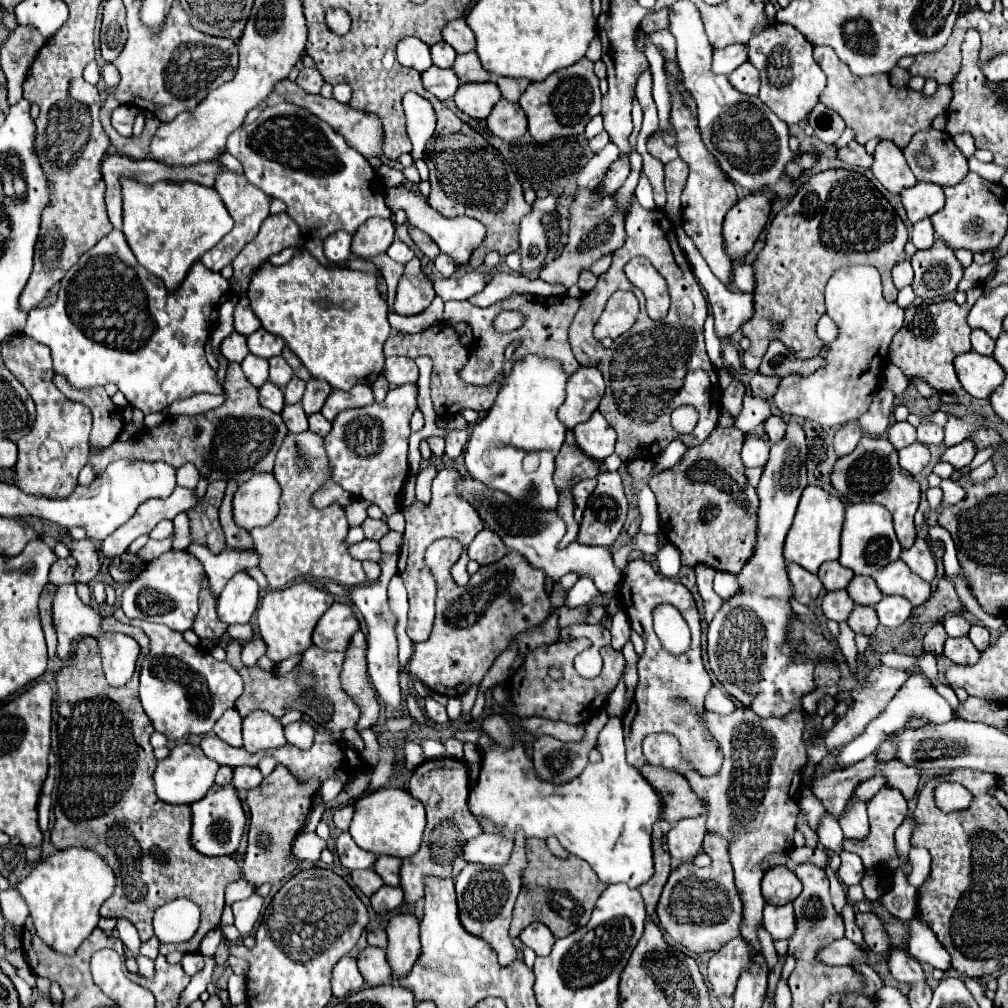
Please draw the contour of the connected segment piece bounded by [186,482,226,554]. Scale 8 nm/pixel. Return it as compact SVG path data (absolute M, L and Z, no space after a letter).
M226 482L208 484L208 492L200 500L200 504L196 504L196 508L190 508L186 512L190 518L192 540L208 546L210 552L214 552L214 554L218 554L226 546L224 532L218 522L218 508L222 504L224 492L226 492Z

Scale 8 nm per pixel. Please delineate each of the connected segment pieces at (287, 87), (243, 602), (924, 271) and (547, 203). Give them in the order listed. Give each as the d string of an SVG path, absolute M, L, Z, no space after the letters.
M282 80L278 86L276 86L276 92L278 94L286 94L286 100L310 110L312 114L316 114L318 118L322 118L324 122L328 122L338 134L342 134L346 138L346 142L358 150L362 156L380 156L382 152L382 130L380 130L380 120L376 120L374 114L366 114L366 112L360 112L360 110L354 110L354 108L348 108L348 104L340 104L336 100L326 100L322 96L314 96L314 94L306 94L302 92L294 82L290 80Z
M238 572L230 578L218 600L218 618L226 624L248 624L258 604L258 584L246 574Z
M936 240L928 250L918 250L910 262L916 274L912 282L914 294L924 300L954 292L962 280L962 264L942 240Z
M550 194L548 198L538 198L530 210L520 222L520 256L522 256L522 268L520 274L528 274L532 270L538 270L548 254L548 240L546 230L542 224L544 214L552 212L556 208L556 196Z

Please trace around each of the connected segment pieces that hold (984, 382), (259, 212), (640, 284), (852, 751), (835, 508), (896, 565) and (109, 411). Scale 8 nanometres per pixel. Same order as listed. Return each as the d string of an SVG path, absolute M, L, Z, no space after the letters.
M974 350L956 356L954 368L962 388L974 398L988 398L1006 376L1006 372L992 356L986 358Z
M224 166L224 172L220 172L220 176L216 176L216 184L214 184L214 190L220 194L226 210L230 212L230 216L234 218L234 228L232 232L228 232L212 250L208 250L204 256L202 256L202 264L214 272L220 272L224 266L228 266L236 254L250 242L254 240L254 236L258 234L260 230L260 224L270 216L270 198L260 192L260 188L248 184L246 176L244 174L234 174L232 170L228 170Z
M640 256L632 258L624 266L624 274L628 276L628 280L636 288L640 288L644 292L648 316L652 320L664 318L668 314L668 308L670 308L670 294L668 294L668 286L665 279L650 264L650 260L644 260Z
M912 674L908 678L908 682L900 688L900 692L890 700L890 704L886 706L886 710L868 724L868 728L856 738L852 740L852 744L846 744L842 750L840 750L840 756L838 756L838 768L844 768L844 766L850 766L850 764L856 764L858 760L874 754L874 750L882 744L882 740L886 736L890 736L892 732L904 728L904 724L910 720L910 718L926 718L928 722L932 724L938 724L938 722L948 722L954 718L954 710L950 708L950 704L932 688L930 680L924 678L922 674Z
M806 486L802 492L796 518L786 536L784 558L786 562L796 562L808 572L818 572L818 568L828 560L838 560L840 556L840 532L844 524L844 504L840 498L828 494L818 486Z
M894 560L892 564L884 566L882 572L876 576L876 584L882 590L882 594L904 596L910 600L912 606L924 604L932 594L930 584L916 576L908 568L908 564L904 564L904 560Z
M60 374L54 376L54 384L66 398L70 398L74 402L82 402L92 410L94 426L92 426L92 434L90 434L90 444L108 446L108 444L116 442L120 432L124 430L122 410L112 404L110 396L106 394L106 390L102 386L90 388L88 392L80 392L78 388L72 388Z

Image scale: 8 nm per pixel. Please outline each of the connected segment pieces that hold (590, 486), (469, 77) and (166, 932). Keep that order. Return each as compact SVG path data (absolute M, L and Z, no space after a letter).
M580 480L572 488L572 496L574 496L574 518L578 523L581 523L586 507L586 500L588 500L590 492L594 490L594 486L596 486L596 480Z
M466 52L456 56L454 72L460 78L460 82L488 82L490 72L486 72L476 56L476 52Z
M186 898L172 900L154 912L154 934L160 942L186 942L200 924L200 908Z

